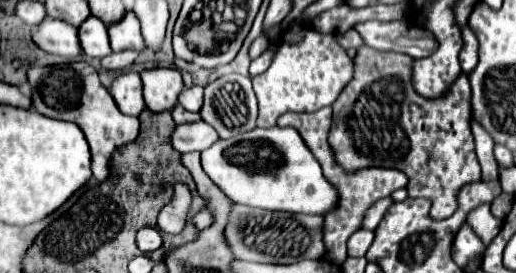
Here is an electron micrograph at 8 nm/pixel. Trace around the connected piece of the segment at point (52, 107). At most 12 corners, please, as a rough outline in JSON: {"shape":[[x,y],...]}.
{"shape":[[85,62],[35,66],[33,106],[75,122],[97,182],[139,134]]}

